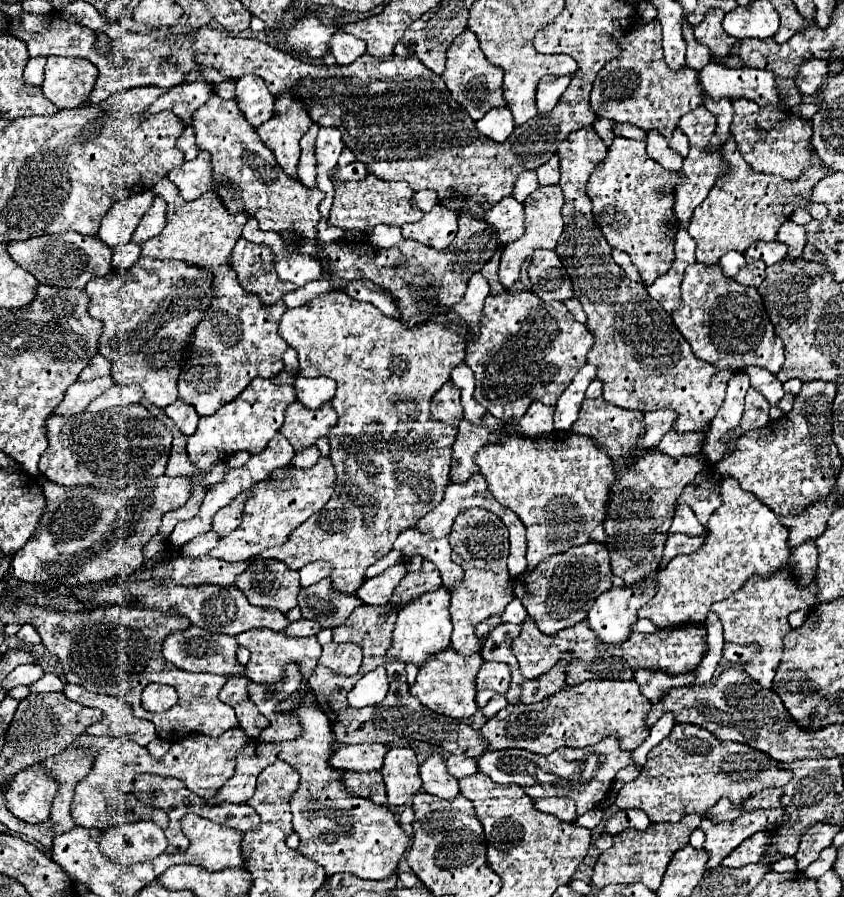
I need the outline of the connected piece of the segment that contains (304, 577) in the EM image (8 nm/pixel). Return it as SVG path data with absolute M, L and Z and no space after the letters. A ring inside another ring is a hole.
M324 561L312 562L299 570L300 585L309 587L323 578L328 578L332 572L332 566Z

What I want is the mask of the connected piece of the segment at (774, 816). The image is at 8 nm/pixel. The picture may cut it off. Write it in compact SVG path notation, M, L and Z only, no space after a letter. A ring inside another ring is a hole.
M748 809L736 821L728 823L712 823L710 819L702 819L700 829L706 833L704 849L710 853L706 863L708 869L716 867L724 857L730 855L744 839L752 837L758 831L772 831L786 821L786 809Z

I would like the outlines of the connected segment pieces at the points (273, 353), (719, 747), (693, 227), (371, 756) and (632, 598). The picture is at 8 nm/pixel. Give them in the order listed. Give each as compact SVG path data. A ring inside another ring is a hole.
M166 177L160 183L156 183L152 191L156 195L164 197L168 203L168 213L166 213L168 225L164 227L164 231L158 237L152 237L150 241L146 241L142 245L142 255L154 257L154 259L182 259L188 265L206 269L214 277L210 309L206 309L208 313L202 317L202 321L198 323L198 327L194 329L194 335L192 335L190 351L198 351L198 353L192 355L192 361L190 361L192 365L188 365L178 377L178 397L182 401L186 401L188 405L192 405L200 417L206 417L206 415L216 413L222 405L234 401L250 385L252 379L256 379L256 377L272 379L276 373L282 371L282 367L284 367L282 353L288 349L288 343L278 335L278 323L280 323L282 313L286 311L286 305L282 301L278 301L274 305L264 305L256 295L242 289L236 279L236 273L230 263L230 253L232 253L236 241L242 237L242 225L248 221L248 217L244 213L230 215L214 191L204 193L196 201L184 201L178 195L178 189Z
M676 723L672 733L662 739L656 747L650 749L648 761L642 767L642 773L638 779L626 783L618 797L616 797L616 807L618 809L642 809L652 823L676 823L684 813L698 813L706 815L706 809L710 809L720 797L728 797L734 803L740 803L742 799L766 789L766 787L782 787L792 779L790 771L778 769L766 753L760 753L756 749L750 749L748 745L738 745L730 741L718 741L714 735L710 735L706 729L698 725L688 725L688 723Z
M730 137L722 147L722 159L726 161L728 169L718 183L710 189L710 195L702 205L694 209L694 215L688 225L690 237L696 241L696 261L704 265L714 265L720 261L722 255L728 251L746 253L746 249L754 241L774 241L778 227L790 219L796 207L806 207L814 219L822 219L828 215L826 205L808 203L808 197L814 185L828 175L828 169L822 167L820 159L812 151L812 167L800 175L796 181L782 179L778 175L764 175L752 171L752 167L742 159L734 139Z
M336 743L330 755L330 767L352 773L370 773L382 769L384 755L388 753L386 745L380 743L362 743L362 745L346 745Z
M656 573L654 577L644 577L642 581L636 581L634 585L622 585L622 587L612 587L610 591L602 593L594 607L588 611L588 621L590 621L590 627L598 633L598 637L604 641L604 643L610 643L610 645L620 645L628 639L630 635L630 627L632 623L636 621L636 611L646 605L646 601L650 601L656 593Z

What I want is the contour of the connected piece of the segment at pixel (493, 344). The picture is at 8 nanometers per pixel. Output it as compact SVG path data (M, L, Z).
M504 291L502 295L488 295L476 339L468 341L464 359L464 363L474 371L474 399L486 407L490 415L504 423L520 419L534 401L556 405L558 397L570 385L574 375L586 365L586 355L592 349L592 341L594 337L588 333L586 325L578 323L560 301L544 303L532 291Z

